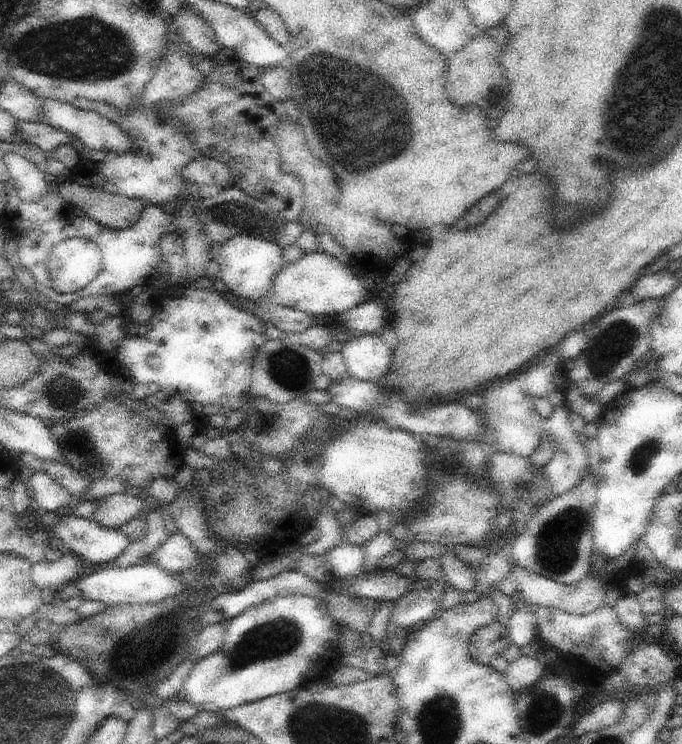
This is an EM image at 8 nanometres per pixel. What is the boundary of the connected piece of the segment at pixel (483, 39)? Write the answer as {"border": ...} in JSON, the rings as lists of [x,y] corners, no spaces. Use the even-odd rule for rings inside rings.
{"border":[[[505,24],[479,33],[463,46],[448,63],[446,90],[448,98],[460,108],[466,105],[478,106],[488,118],[500,120],[510,100],[508,77],[501,63],[501,56],[510,38]]]}

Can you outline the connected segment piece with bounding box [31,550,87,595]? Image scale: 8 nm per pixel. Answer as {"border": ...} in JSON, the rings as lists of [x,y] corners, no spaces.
{"border":[[[64,550],[62,557],[54,562],[42,560],[34,564],[31,579],[36,588],[49,588],[58,595],[68,584],[76,585],[76,582],[87,574],[84,572],[85,564],[83,558]]]}

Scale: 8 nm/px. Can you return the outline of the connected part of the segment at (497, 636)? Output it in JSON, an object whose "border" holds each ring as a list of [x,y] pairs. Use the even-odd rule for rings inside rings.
{"border":[[[494,621],[479,628],[471,636],[469,653],[476,662],[484,666],[492,666],[492,659],[500,656],[512,643],[508,629],[498,621]]]}

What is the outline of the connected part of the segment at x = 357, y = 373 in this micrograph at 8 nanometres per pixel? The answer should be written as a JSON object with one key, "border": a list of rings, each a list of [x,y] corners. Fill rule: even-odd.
{"border":[[[364,334],[344,342],[340,354],[348,372],[358,380],[364,380],[382,387],[384,378],[390,372],[393,349],[382,336]]]}

